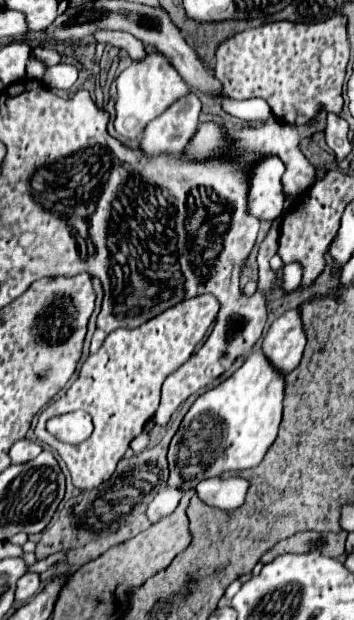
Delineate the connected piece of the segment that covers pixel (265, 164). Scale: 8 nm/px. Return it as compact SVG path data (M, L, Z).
M261 158L253 166L253 178L249 178L249 216L259 220L275 220L285 202L281 176L285 174L285 164L281 158Z

